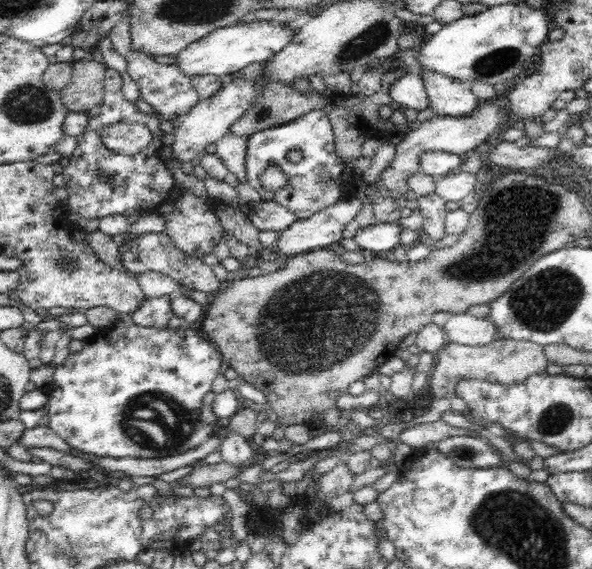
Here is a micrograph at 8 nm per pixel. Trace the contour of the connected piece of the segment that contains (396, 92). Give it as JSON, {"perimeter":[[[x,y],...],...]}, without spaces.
{"perimeter":[[[407,72],[390,85],[392,99],[406,108],[422,111],[428,107],[425,85],[420,75]]]}

